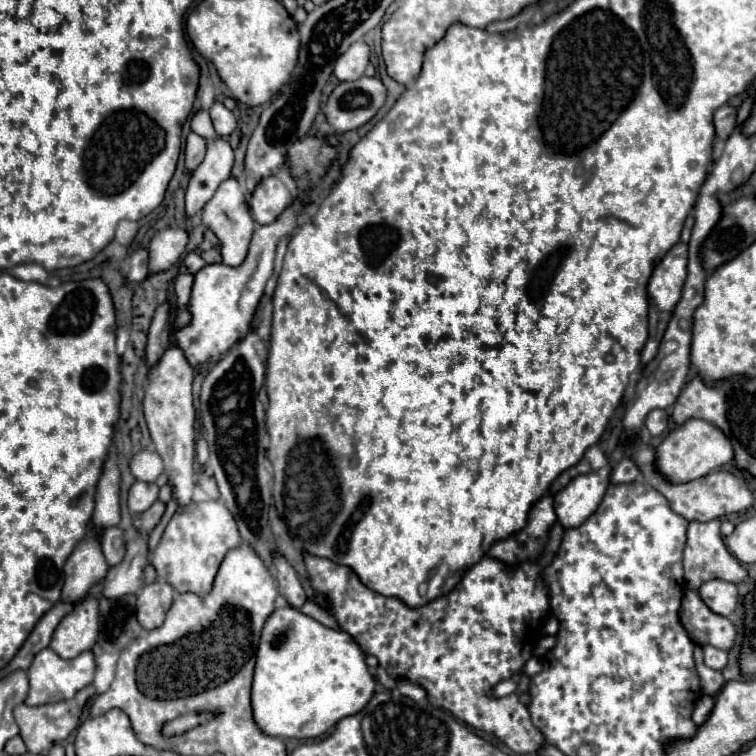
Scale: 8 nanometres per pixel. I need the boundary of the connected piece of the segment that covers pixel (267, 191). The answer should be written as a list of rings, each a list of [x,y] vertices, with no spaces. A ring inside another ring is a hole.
[[[271,175],[263,177],[263,181],[259,181],[259,185],[255,187],[249,199],[249,209],[253,213],[255,223],[267,225],[273,223],[291,201],[293,195],[289,193],[289,189],[281,183],[277,175]]]

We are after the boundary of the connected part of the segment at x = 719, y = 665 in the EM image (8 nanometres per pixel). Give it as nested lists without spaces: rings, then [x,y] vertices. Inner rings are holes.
[[[705,645],[703,647],[703,655],[705,655],[705,665],[715,669],[715,671],[721,671],[725,667],[725,663],[727,663],[727,653],[723,649]]]

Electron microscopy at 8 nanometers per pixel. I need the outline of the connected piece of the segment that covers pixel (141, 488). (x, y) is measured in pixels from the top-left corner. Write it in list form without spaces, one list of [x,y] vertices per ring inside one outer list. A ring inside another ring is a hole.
[[[135,481],[129,489],[129,497],[127,497],[127,507],[131,515],[143,513],[145,509],[149,509],[155,501],[157,501],[157,493],[159,487],[155,483],[143,483],[143,481]]]

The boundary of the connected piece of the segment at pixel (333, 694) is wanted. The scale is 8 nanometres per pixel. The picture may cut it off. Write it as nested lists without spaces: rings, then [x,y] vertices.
[[[275,609],[263,625],[251,689],[257,727],[271,737],[313,739],[343,717],[359,713],[375,691],[365,653],[345,631],[335,631],[293,609]]]

